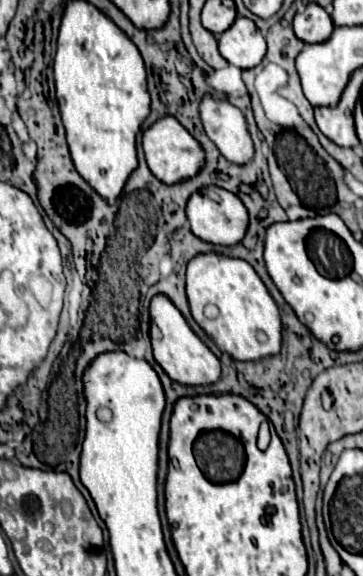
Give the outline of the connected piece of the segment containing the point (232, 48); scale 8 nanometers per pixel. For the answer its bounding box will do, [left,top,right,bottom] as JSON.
[220,16,266,70]

